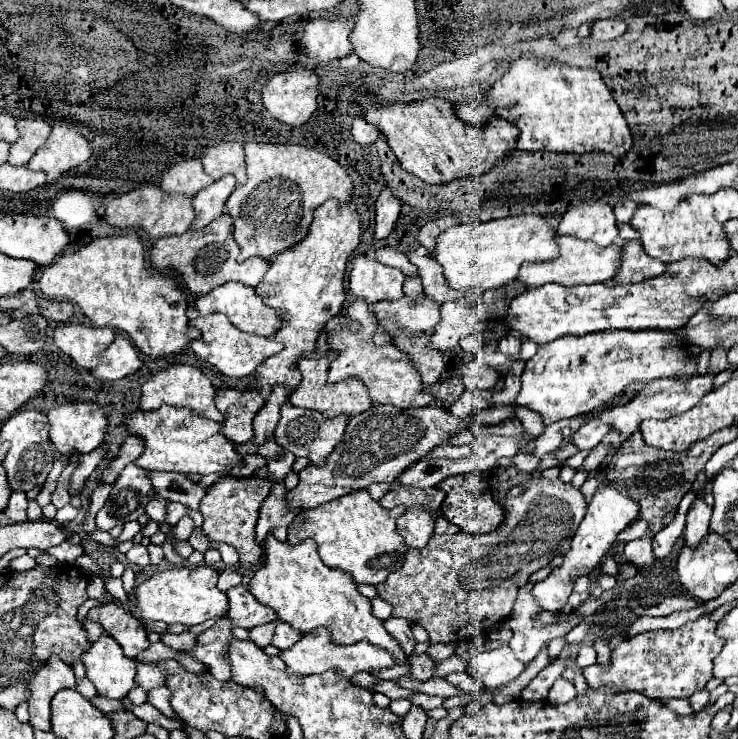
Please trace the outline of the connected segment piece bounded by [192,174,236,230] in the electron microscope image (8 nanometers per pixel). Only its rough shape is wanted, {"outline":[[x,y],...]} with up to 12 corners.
{"outline":[[232,174],[212,182],[192,200],[192,228],[208,226],[224,212],[236,186]]}

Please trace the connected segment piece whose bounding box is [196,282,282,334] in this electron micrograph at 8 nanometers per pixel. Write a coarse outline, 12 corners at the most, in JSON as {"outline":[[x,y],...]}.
{"outline":[[226,282],[196,300],[202,316],[222,312],[248,334],[276,334],[278,310],[254,288]]}

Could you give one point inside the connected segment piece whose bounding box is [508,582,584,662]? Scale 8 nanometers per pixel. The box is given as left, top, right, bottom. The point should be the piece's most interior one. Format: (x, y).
(530, 635)

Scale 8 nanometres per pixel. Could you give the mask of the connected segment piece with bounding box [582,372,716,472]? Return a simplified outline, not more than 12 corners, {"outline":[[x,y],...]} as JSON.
{"outline":[[716,374],[658,378],[624,406],[602,414],[612,430],[582,470],[598,470],[646,418],[690,410]]}

